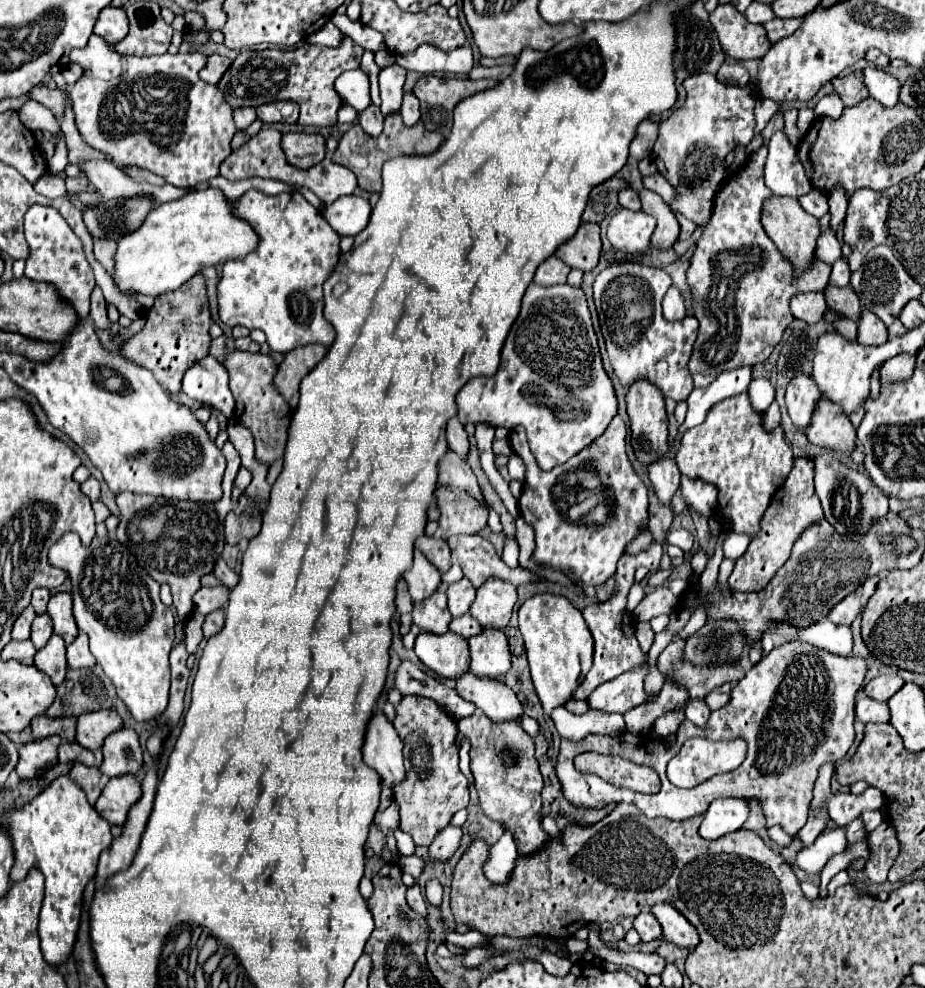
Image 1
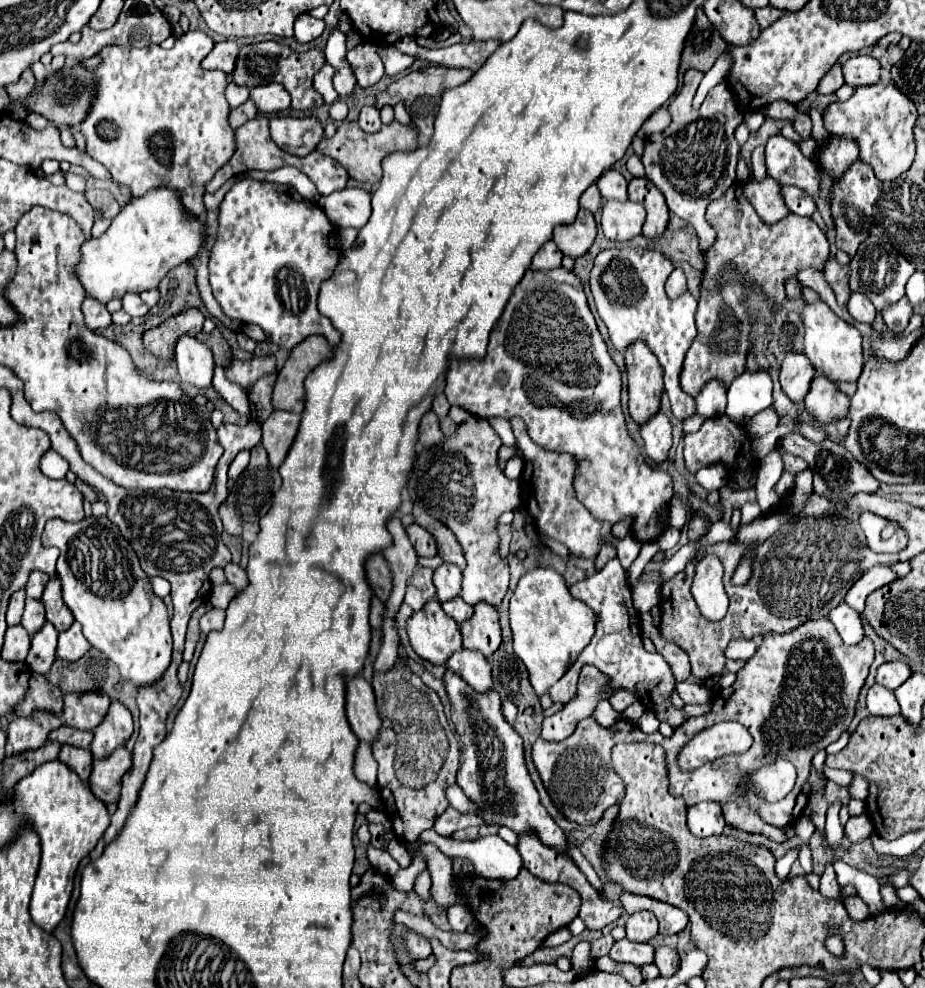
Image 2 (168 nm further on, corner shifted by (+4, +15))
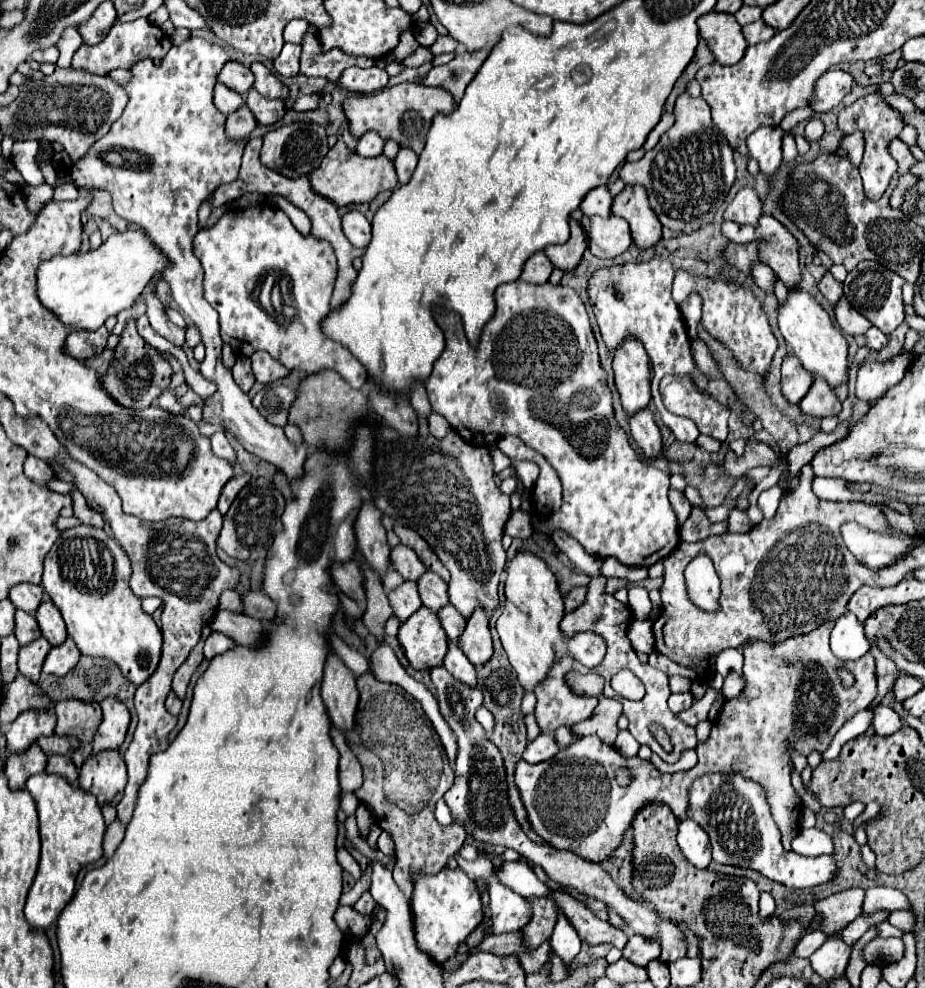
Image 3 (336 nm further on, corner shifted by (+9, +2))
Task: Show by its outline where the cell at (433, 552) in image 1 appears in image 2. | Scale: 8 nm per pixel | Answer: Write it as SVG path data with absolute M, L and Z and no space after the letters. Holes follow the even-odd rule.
M411 524L407 526L407 534L411 544L415 546L415 550L419 552L419 556L435 556L437 554L437 544L435 538L419 524Z

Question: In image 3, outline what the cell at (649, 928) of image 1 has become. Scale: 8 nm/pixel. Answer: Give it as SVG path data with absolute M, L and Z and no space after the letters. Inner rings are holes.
M632 935L626 949L624 949L624 957L640 967L646 967L650 961L660 957L660 945L654 939L646 939L642 935Z

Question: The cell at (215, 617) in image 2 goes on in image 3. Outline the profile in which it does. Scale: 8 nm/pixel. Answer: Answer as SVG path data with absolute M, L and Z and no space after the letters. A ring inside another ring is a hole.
M214 631L214 633L206 639L206 643L204 643L204 657L210 661L210 659L214 659L216 655L226 653L228 649L234 649L234 645L236 645L236 643L234 643L230 637Z

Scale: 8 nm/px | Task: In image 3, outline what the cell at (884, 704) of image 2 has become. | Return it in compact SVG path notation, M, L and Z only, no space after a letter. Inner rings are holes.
M878 705L874 709L874 729L878 735L892 735L896 733L898 729L902 729L902 719L898 717L898 713L894 713L890 707L884 707L884 705Z

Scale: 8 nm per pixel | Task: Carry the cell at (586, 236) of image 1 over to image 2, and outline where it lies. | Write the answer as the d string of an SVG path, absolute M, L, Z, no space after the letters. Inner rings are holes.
M581 208L577 214L577 220L573 224L555 226L553 242L559 246L559 250L565 256L579 258L591 248L595 234L597 234L597 228L595 228L593 214Z

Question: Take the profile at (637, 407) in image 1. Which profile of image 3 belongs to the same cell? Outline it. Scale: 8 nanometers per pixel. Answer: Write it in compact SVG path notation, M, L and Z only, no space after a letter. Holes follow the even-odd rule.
M626 337L618 349L614 349L614 381L620 393L624 411L634 415L634 411L648 407L650 403L650 361L646 357L644 345L636 337Z

